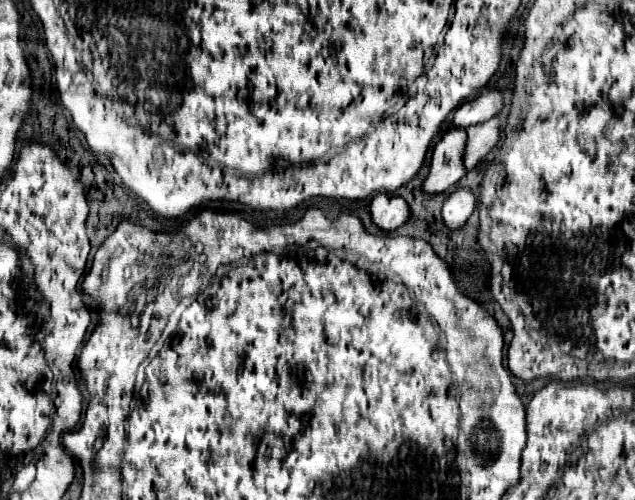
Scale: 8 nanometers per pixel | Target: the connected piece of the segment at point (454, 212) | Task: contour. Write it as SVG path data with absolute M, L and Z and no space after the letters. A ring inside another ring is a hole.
M456 189L444 201L444 207L442 207L442 223L450 231L462 229L466 225L466 221L470 219L472 211L476 209L476 203L478 203L478 199L474 197L474 193L470 193L470 189Z

